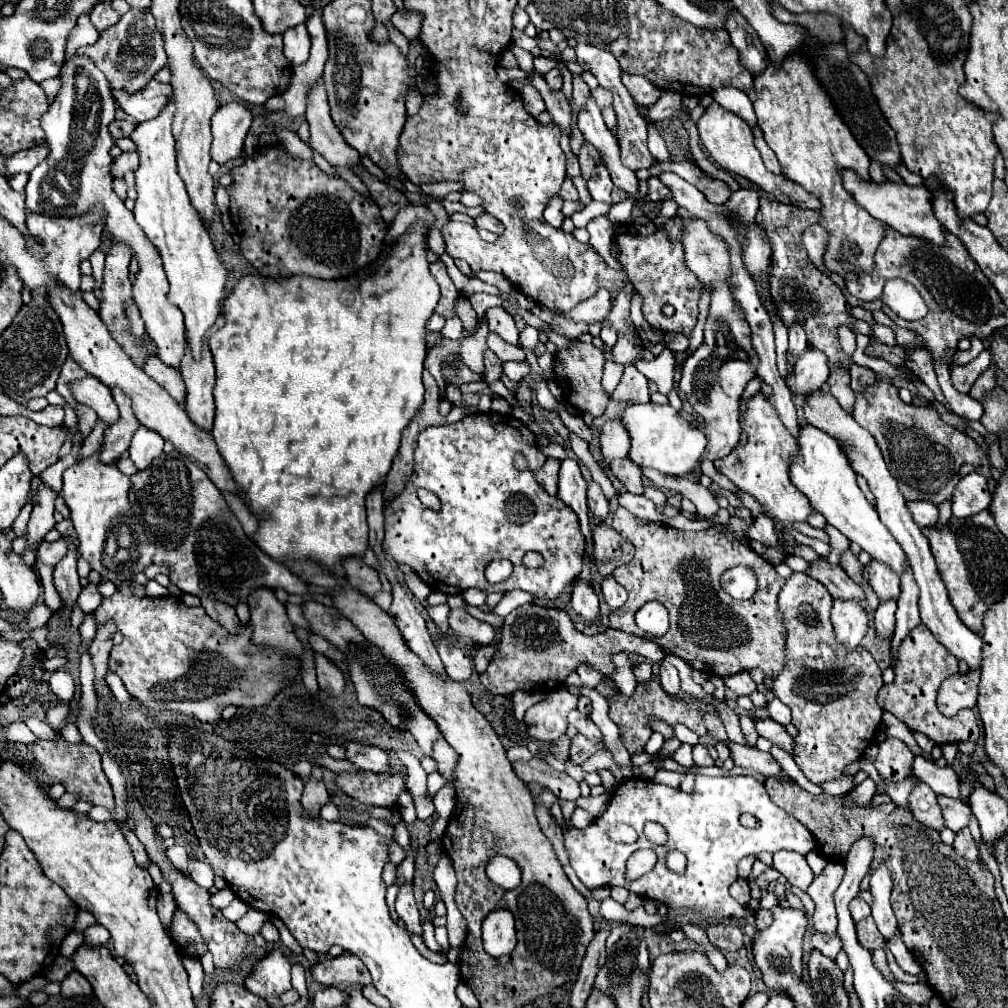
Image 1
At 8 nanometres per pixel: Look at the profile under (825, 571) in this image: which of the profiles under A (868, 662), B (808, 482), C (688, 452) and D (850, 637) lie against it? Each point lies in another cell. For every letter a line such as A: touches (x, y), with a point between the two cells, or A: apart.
A: touches (820, 582)
B: apart
C: apart
D: touches (853, 599)

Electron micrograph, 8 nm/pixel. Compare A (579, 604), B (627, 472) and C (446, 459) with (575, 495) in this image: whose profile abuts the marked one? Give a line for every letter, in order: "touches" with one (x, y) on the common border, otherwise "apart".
A: apart
B: apart
C: touches (577, 519)

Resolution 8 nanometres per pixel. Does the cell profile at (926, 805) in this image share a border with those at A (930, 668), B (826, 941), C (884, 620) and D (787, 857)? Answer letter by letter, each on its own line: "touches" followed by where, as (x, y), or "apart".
A: apart
B: apart
C: apart
D: apart

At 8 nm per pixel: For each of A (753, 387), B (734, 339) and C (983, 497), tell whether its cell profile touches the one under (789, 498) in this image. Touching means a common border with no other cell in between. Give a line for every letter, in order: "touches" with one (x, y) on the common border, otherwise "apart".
A: touches (747, 399)
B: touches (728, 453)
C: apart

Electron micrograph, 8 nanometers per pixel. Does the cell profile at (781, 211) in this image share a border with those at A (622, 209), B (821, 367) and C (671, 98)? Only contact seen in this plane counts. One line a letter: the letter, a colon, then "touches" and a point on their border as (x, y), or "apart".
A: apart
B: touches (822, 352)
C: apart

